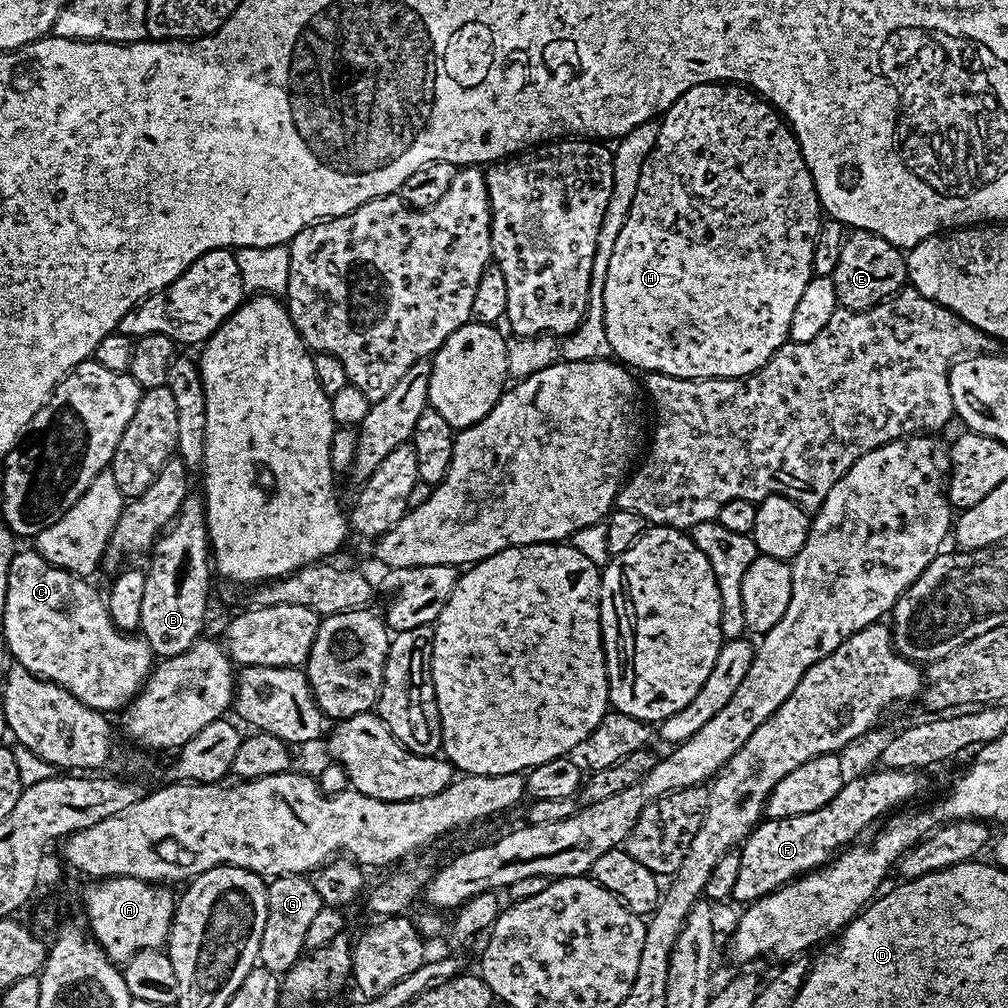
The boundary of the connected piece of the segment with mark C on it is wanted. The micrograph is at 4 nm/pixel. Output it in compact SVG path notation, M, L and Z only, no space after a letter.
M35 550L17 551L8 572L7 602L2 606L5 612L3 643L19 667L60 684L86 706L112 714L115 708L127 708L128 702L148 681L154 671L154 653L147 640L116 627L102 592L100 596L99 590L88 583L92 582L75 572L53 568L48 559Z

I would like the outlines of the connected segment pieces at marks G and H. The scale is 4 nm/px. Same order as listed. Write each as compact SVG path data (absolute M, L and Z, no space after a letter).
M304 874L277 876L268 884L268 913L262 933L259 963L271 972L283 974L305 955L306 932L322 906L318 890Z
M736 82L699 84L663 113L655 146L650 149L641 168L634 206L626 218L626 226L614 242L610 266L604 283L604 321L606 338L612 347L612 356L633 369L645 368L645 373L661 372L664 376L677 376L683 380L715 380L735 378L757 372L788 340L794 306L802 298L802 290L814 275L814 242L822 223L822 209L810 170L804 161L800 144L783 116L753 89Z

